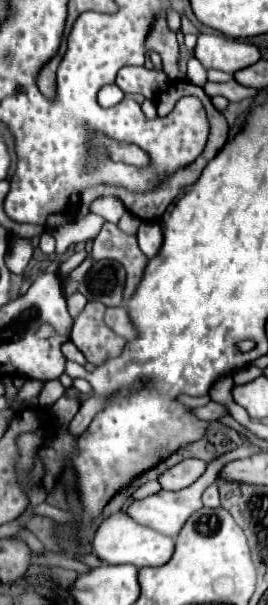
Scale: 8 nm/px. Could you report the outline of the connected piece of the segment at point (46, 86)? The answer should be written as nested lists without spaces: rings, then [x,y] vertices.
[[[65,42],[61,44],[59,52],[43,66],[43,68],[39,70],[39,74],[37,74],[37,86],[39,86],[39,90],[41,90],[45,96],[49,96],[49,98],[53,98],[53,92],[55,92],[55,70],[57,70],[61,58],[63,58],[63,48],[65,48]]]

